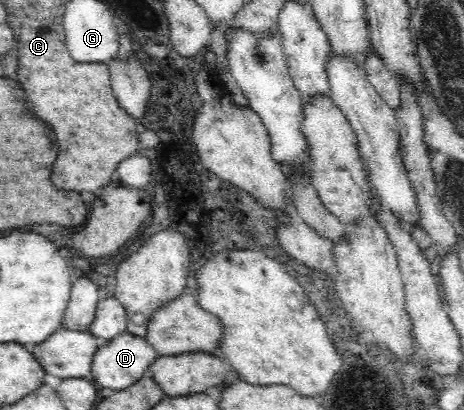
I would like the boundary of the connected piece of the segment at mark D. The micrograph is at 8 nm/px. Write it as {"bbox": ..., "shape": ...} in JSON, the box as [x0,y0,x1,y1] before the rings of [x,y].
{"bbox":[91,330,157,390],"shape":[[[126,330],[115,335],[113,339],[100,344],[92,358],[91,376],[101,388],[109,390],[125,390],[143,378],[143,372],[155,362],[157,354],[149,341]]]}

